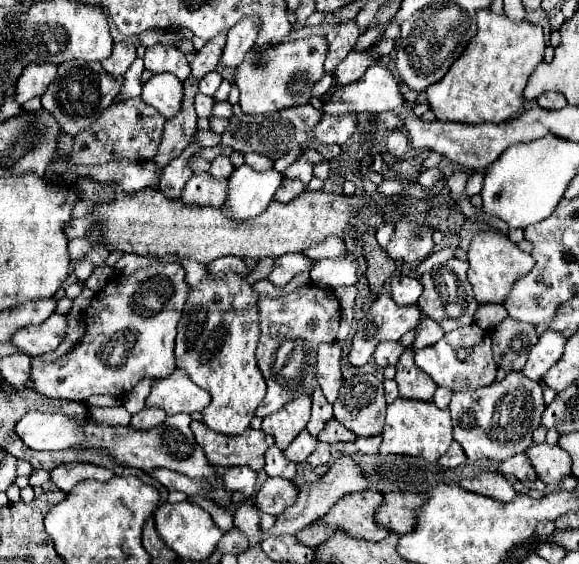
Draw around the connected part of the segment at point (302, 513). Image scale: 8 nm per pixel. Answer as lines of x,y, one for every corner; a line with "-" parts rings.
345,455
341,459
337,459
331,469
317,481
313,483
307,483
299,489
299,495
297,495
297,501
295,505
287,507
281,515
277,515
277,521
275,521
275,527
271,531
263,531
263,539
265,537
271,537
271,535
283,535
283,533
297,533
301,529
305,529
307,525
315,523
319,517
323,517
333,505
335,501
339,501
341,497
345,497
347,493
357,493
357,491
363,491
367,489
367,479
363,477
361,469
355,465
355,461

